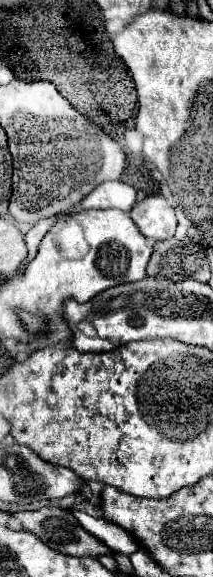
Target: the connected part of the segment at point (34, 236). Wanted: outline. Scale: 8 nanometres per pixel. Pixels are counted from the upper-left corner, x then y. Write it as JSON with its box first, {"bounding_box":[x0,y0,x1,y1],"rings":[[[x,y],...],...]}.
{"bounding_box":[18,215,62,273],"rings":[[[57,215],[48,218],[48,220],[41,220],[36,223],[31,230],[25,235],[25,241],[28,249],[28,256],[27,258],[21,263],[18,273],[22,273],[24,271],[24,267],[26,267],[26,263],[31,261],[37,253],[38,245],[40,241],[47,233],[48,229],[56,223],[56,221],[62,220],[62,215]]]}

